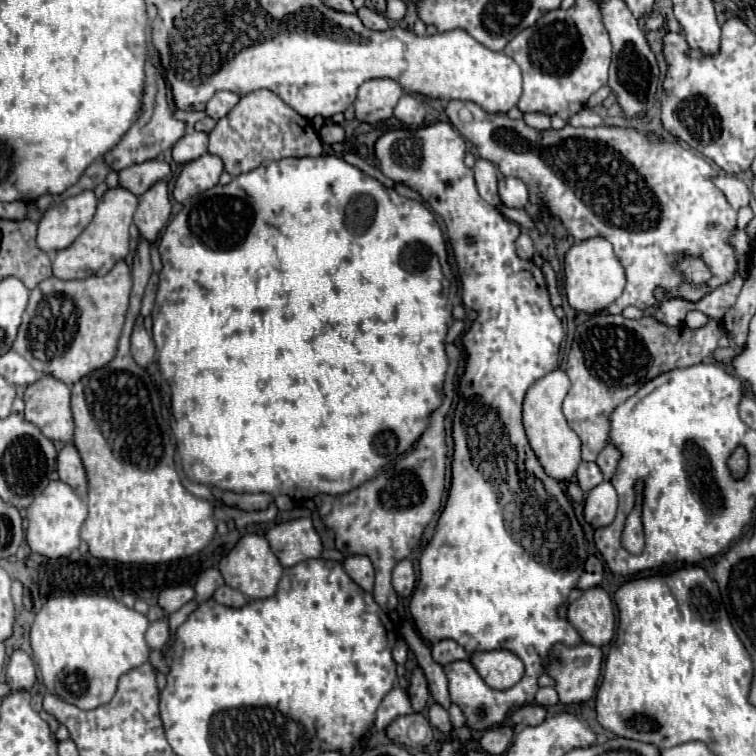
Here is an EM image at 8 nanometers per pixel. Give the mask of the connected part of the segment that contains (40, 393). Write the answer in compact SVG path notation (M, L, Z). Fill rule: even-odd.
M47 375L25 389L25 419L41 429L51 441L71 441L73 417L69 409L71 389Z

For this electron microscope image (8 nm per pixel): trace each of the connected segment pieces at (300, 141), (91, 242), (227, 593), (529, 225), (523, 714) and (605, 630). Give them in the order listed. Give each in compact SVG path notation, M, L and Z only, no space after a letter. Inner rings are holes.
M259 89L243 95L231 113L217 121L215 129L209 133L209 153L221 157L225 171L235 177L249 173L261 165L263 159L273 161L279 157L317 157L323 153L323 147L309 119L297 115L275 93Z
M123 187L109 189L97 205L97 213L87 229L67 247L53 255L53 275L59 279L83 279L87 275L105 275L115 261L125 259L129 253L129 227L137 209L137 197Z
M221 585L215 591L213 599L219 601L221 605L227 605L227 607L243 607L247 603L247 597L241 591L237 591L237 589L229 587L229 585Z
M499 205L499 211L501 211L507 219L519 223L519 225L525 227L525 229L533 229L533 227L535 227L533 219L529 217L529 213L527 213L525 209L509 209L509 207L505 207L505 205Z
M529 703L529 705L523 705L523 707L519 707L517 711L513 711L513 715L511 715L511 721L519 727L523 727L523 725L539 725L543 719L545 719L545 715L547 715L547 711L545 711L545 707L541 707L541 705L537 705L537 703Z
M601 587L583 591L567 609L567 621L585 643L595 647L610 644L615 636L614 604Z

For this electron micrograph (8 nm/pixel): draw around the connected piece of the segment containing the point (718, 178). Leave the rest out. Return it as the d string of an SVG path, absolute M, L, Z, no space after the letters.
M715 175L715 187L725 193L727 201L733 205L733 209L749 205L751 191L747 189L747 185L739 177L733 177L733 175Z

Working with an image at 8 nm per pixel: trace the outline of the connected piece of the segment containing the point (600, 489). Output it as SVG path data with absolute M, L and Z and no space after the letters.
M603 481L589 491L585 499L585 521L593 527L607 527L615 519L617 511L617 493L609 481Z

